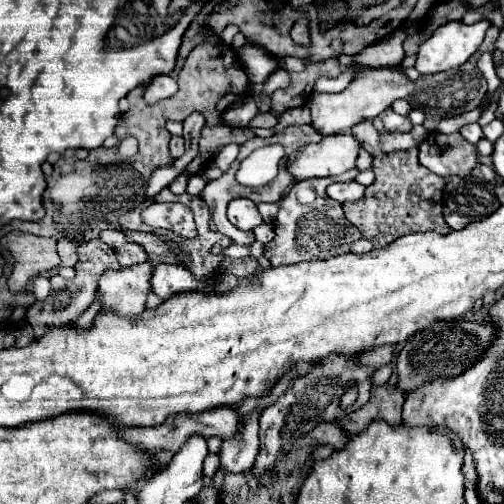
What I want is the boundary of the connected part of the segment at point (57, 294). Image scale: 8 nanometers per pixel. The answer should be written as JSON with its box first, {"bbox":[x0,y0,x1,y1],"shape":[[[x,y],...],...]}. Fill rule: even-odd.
{"bbox":[27,239,121,327],"shape":[[[91,239],[91,241],[81,241],[77,245],[77,255],[79,255],[79,263],[77,263],[77,275],[73,279],[63,279],[63,277],[51,277],[51,293],[49,297],[43,301],[41,309],[37,311],[37,303],[29,307],[27,315],[29,315],[29,323],[35,327],[55,327],[55,325],[73,325],[77,321],[77,317],[93,303],[95,299],[95,291],[97,291],[97,281],[99,277],[107,271],[107,269],[121,269],[115,251],[105,245],[99,239]]]}

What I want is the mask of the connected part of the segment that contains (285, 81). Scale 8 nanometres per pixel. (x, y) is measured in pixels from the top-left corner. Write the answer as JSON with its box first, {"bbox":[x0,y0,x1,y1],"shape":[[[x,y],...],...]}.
{"bbox":[262,69,290,95],"shape":[[[284,69],[276,70],[267,81],[262,83],[262,93],[271,95],[277,89],[285,89],[290,85],[290,73]]]}

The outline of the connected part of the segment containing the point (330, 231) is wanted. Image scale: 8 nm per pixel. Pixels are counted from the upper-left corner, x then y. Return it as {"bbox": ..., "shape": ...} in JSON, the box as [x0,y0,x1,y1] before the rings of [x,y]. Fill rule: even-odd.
{"bbox":[265,167,361,267],"shape":[[[357,167],[336,177],[323,179],[307,179],[299,181],[291,187],[291,191],[281,199],[275,227],[275,239],[265,245],[265,257],[271,261],[273,267],[277,265],[291,265],[309,259],[329,259],[335,255],[349,253],[353,241],[361,239],[359,229],[345,221],[343,209],[339,201],[331,201],[325,189],[335,181],[354,180],[359,174]]]}

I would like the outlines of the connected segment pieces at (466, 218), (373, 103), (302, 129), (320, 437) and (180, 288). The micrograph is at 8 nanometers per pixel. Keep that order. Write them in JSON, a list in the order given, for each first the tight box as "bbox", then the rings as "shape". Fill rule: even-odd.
[{"bbox":[443,177,499,229],"shape":[[[449,177],[443,191],[443,217],[451,229],[463,229],[473,221],[481,221],[499,209],[495,183],[479,177]]]},{"bbox":[309,61,487,135],"shape":[[[467,61],[459,69],[449,69],[435,75],[421,75],[417,81],[407,79],[397,69],[367,69],[349,83],[349,87],[341,93],[313,93],[309,99],[311,109],[311,125],[323,135],[333,133],[351,133],[351,125],[363,121],[363,117],[377,117],[383,113],[395,99],[405,99],[413,107],[423,109],[427,115],[439,117],[455,117],[465,111],[473,111],[487,93],[487,81],[483,73],[477,69],[473,61]]]},{"bbox":[265,125,323,155],"shape":[[[291,125],[285,127],[285,131],[275,135],[275,141],[265,141],[265,143],[281,143],[285,147],[285,155],[291,155],[295,149],[301,149],[307,143],[319,143],[323,135],[315,133],[311,125]]]},{"bbox":[309,423,347,449],"shape":[[[319,423],[309,433],[309,437],[315,443],[327,443],[327,445],[333,445],[335,449],[341,449],[347,443],[347,435],[345,435],[345,431],[337,423]]]},{"bbox":[151,263,199,301],"shape":[[[159,263],[151,275],[151,291],[161,301],[167,301],[177,293],[199,291],[199,281],[195,281],[195,277],[191,277],[191,273],[183,269],[183,265]]]}]

